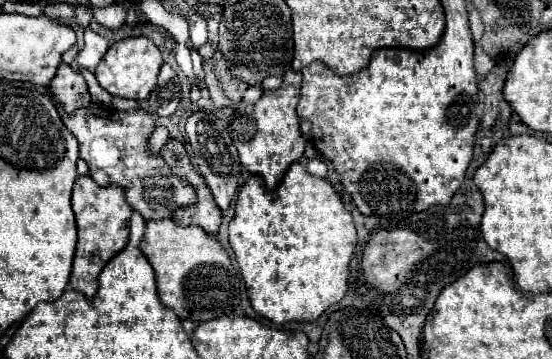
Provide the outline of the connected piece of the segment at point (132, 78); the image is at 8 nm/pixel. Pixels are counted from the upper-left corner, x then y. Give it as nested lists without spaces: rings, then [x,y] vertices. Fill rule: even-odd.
[[[127,37],[109,47],[109,51],[103,55],[99,65],[95,67],[93,75],[97,83],[113,97],[121,99],[135,99],[143,101],[149,97],[149,93],[157,85],[157,75],[163,65],[163,55],[155,47],[155,43],[147,37]]]

